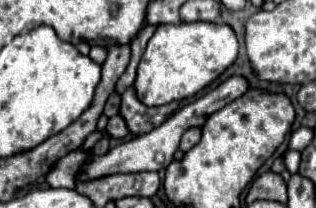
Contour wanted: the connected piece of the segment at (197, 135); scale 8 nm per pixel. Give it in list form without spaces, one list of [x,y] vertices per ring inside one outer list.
[[[189,129],[185,131],[185,135],[181,137],[181,151],[189,151],[193,145],[197,145],[201,139],[201,129]]]

